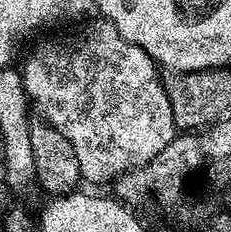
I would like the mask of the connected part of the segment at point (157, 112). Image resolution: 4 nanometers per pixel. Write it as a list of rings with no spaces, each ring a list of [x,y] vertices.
[[[102,18],[92,19],[84,28],[43,40],[21,65],[24,90],[34,111],[40,112],[49,126],[61,130],[77,154],[80,177],[91,184],[118,180],[122,172],[131,172],[145,162],[157,158],[177,135],[173,106],[169,106],[167,92],[163,89],[160,69],[155,61],[133,42],[125,42],[113,25]]]

